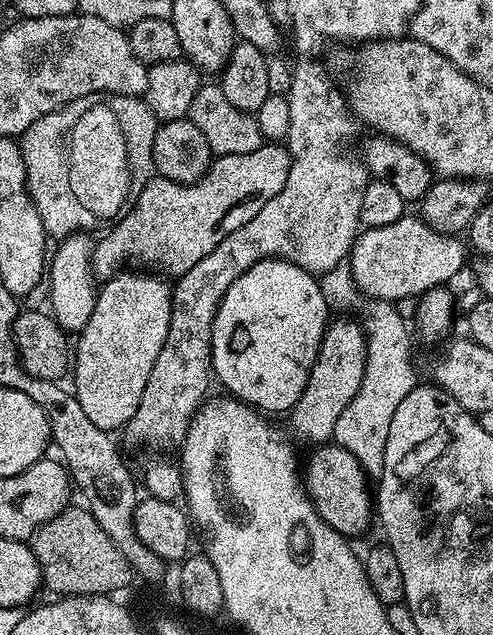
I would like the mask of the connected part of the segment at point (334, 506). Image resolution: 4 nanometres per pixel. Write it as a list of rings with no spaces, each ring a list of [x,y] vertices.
[[[336,443],[318,444],[310,455],[309,462],[303,465],[303,488],[307,492],[309,500],[313,502],[313,508],[321,516],[321,520],[330,525],[335,532],[339,532],[346,539],[354,539],[369,525],[369,513],[371,517],[371,489],[367,474],[362,469],[355,455],[344,449],[342,445]]]

